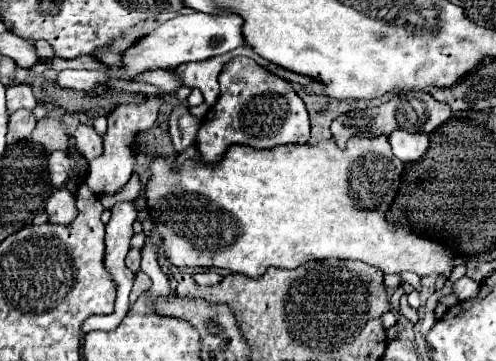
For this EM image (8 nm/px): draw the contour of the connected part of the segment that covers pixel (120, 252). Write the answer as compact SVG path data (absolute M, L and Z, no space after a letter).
M118 202L110 208L112 212L112 218L110 222L106 224L106 258L104 258L104 264L106 264L106 270L110 272L112 280L116 282L118 286L118 296L116 296L116 308L112 314L108 316L90 316L84 324L82 324L82 332L90 332L90 330L114 330L122 318L126 316L128 312L128 296L130 296L130 290L132 290L132 284L134 284L134 274L126 268L124 264L124 258L130 250L130 238L134 236L134 230L132 230L132 224L136 220L136 204L134 202Z

